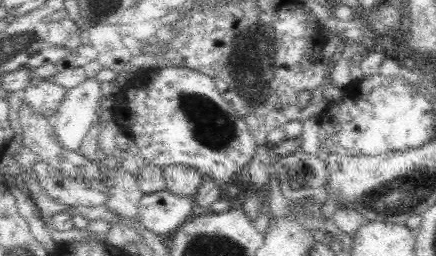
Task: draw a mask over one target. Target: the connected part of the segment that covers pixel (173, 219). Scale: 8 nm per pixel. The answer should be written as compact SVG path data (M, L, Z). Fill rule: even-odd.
M164 189L143 195L137 216L146 229L168 238L196 212L194 197L172 194Z

